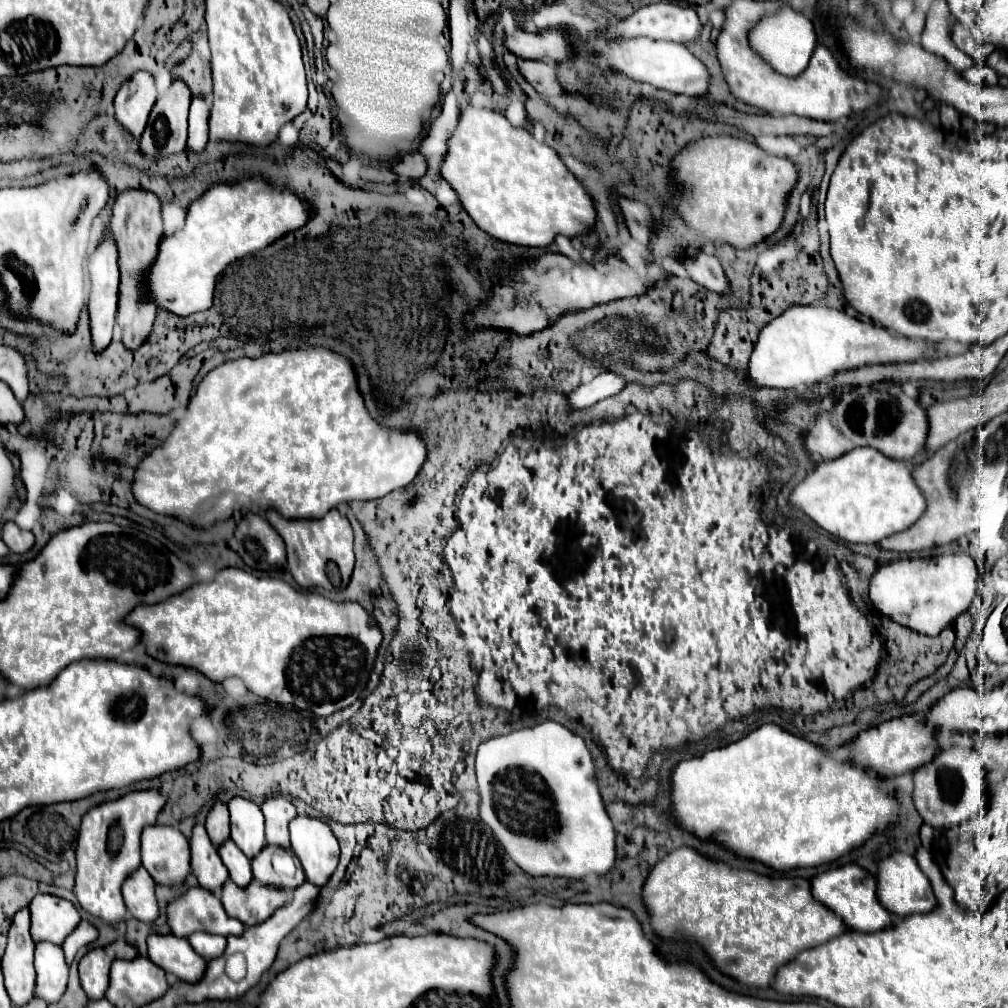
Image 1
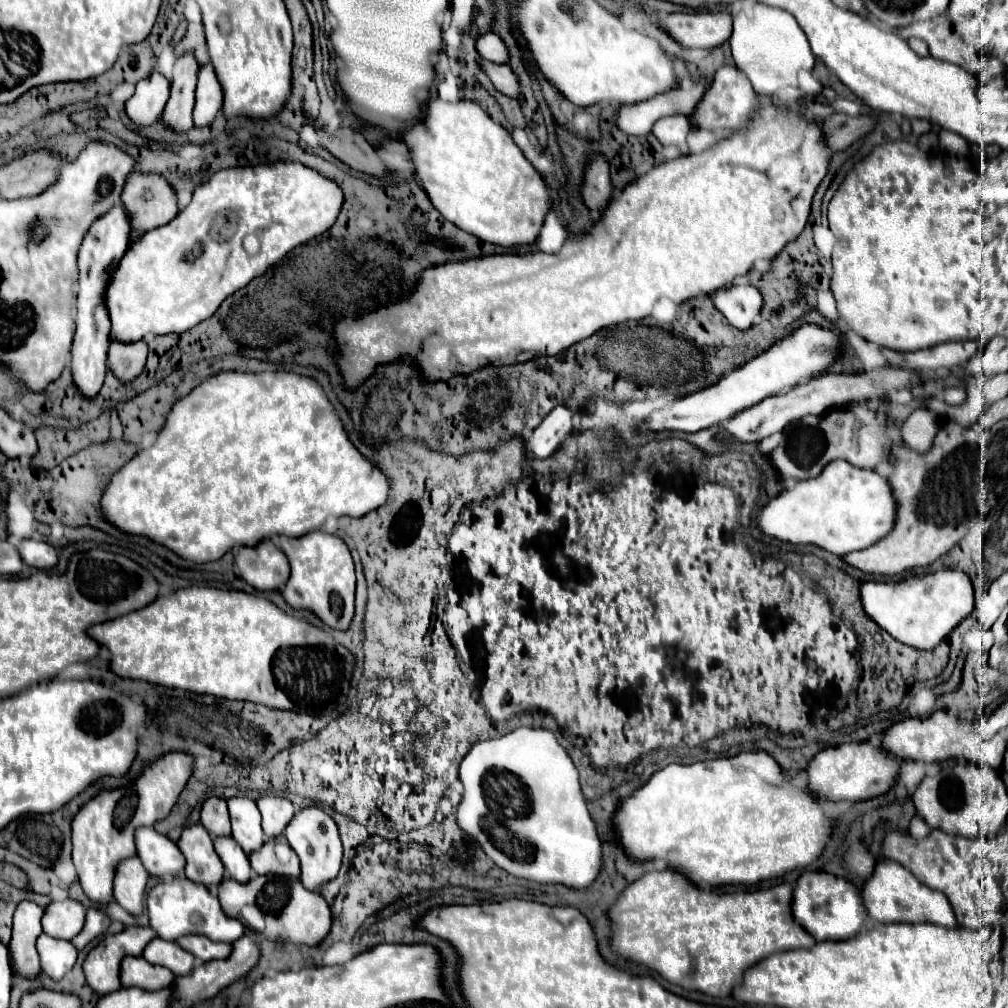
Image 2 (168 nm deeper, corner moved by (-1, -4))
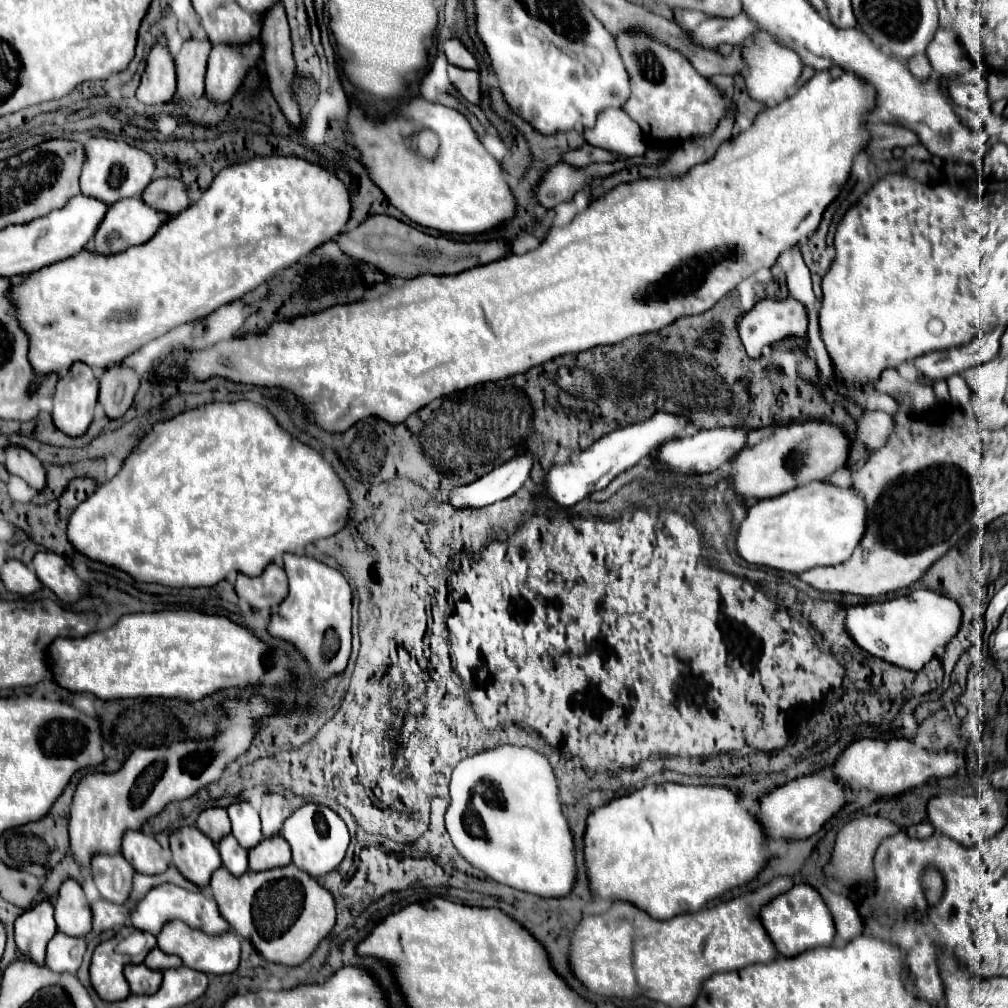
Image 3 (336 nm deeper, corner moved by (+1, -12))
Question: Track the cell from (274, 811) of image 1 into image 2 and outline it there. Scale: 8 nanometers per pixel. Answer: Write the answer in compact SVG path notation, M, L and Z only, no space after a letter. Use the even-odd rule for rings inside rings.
M265 796L257 800L259 812L263 816L263 832L267 838L277 838L285 832L287 824L295 816L293 804L287 798Z

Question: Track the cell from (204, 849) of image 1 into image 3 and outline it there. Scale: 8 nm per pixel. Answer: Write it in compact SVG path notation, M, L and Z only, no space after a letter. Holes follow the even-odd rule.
M185 826L169 836L173 866L193 884L207 886L215 868L221 868L221 856L213 840L199 828Z

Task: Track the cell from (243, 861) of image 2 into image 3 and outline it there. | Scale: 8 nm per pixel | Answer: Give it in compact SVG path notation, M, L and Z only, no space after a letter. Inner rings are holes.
M231 834L221 838L217 848L219 848L219 854L223 858L223 866L229 868L229 872L233 872L233 876L243 876L249 870L247 850L241 848L241 844L237 844L237 840Z

